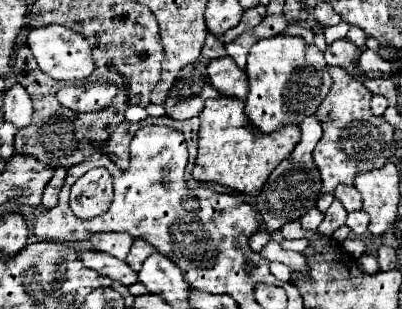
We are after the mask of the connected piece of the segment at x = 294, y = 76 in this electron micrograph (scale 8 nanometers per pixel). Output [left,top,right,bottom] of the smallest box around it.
[244,36,332,134]

